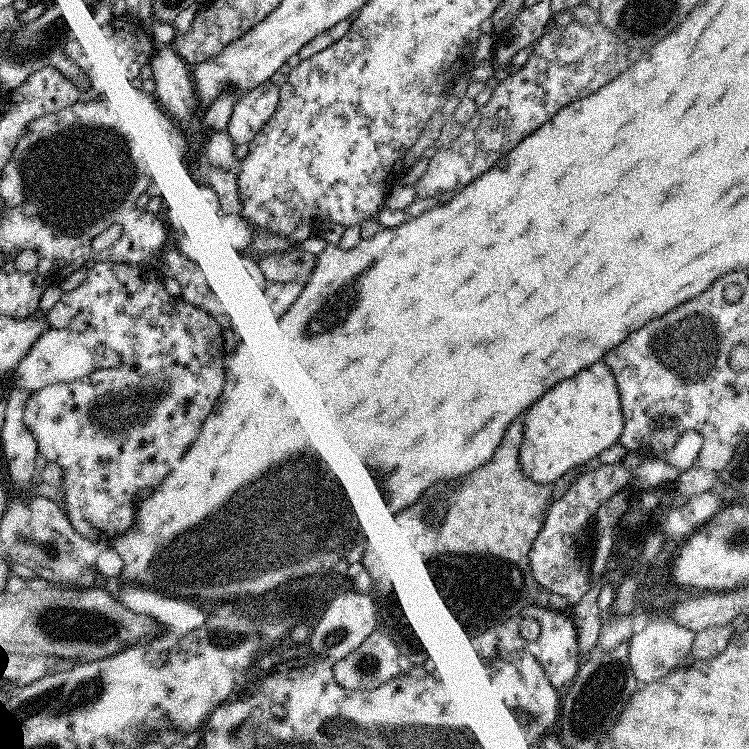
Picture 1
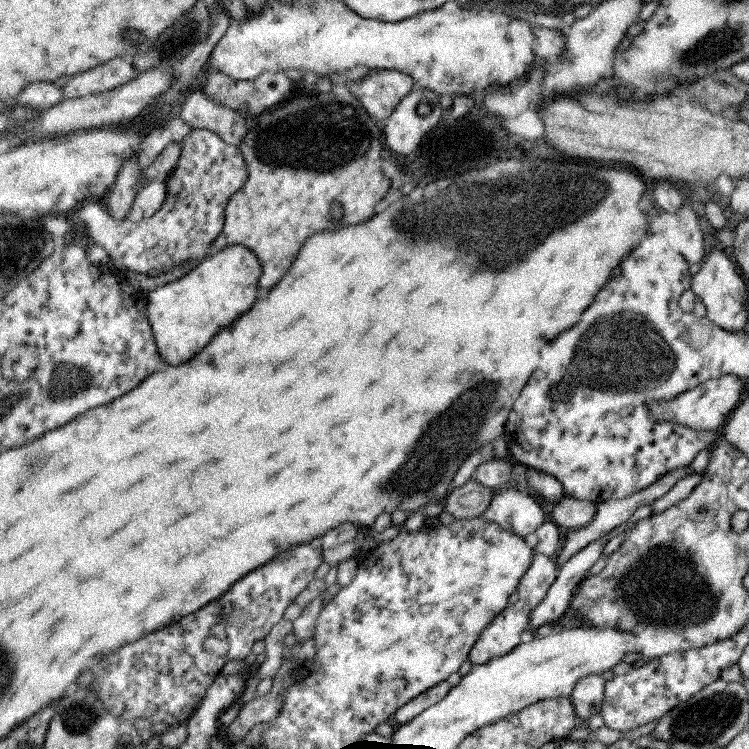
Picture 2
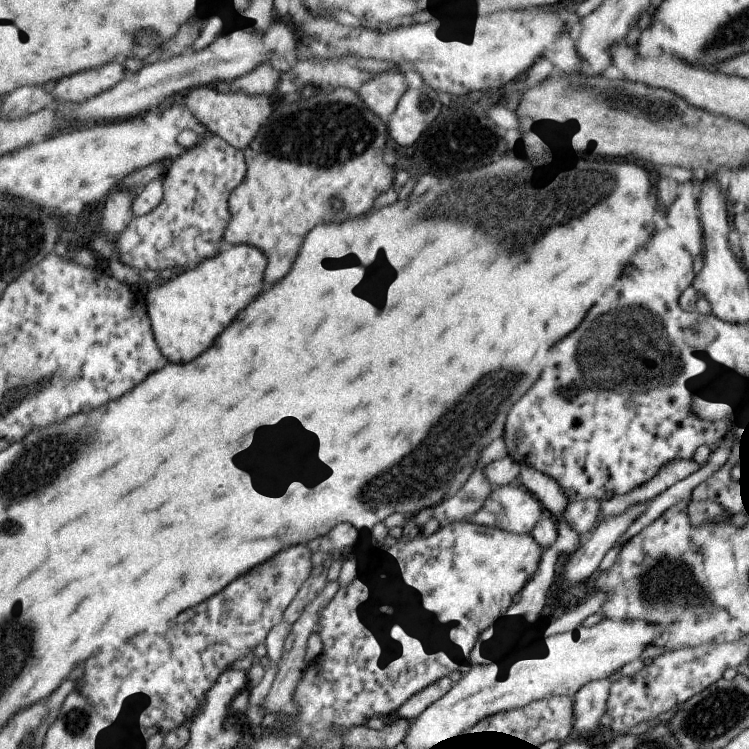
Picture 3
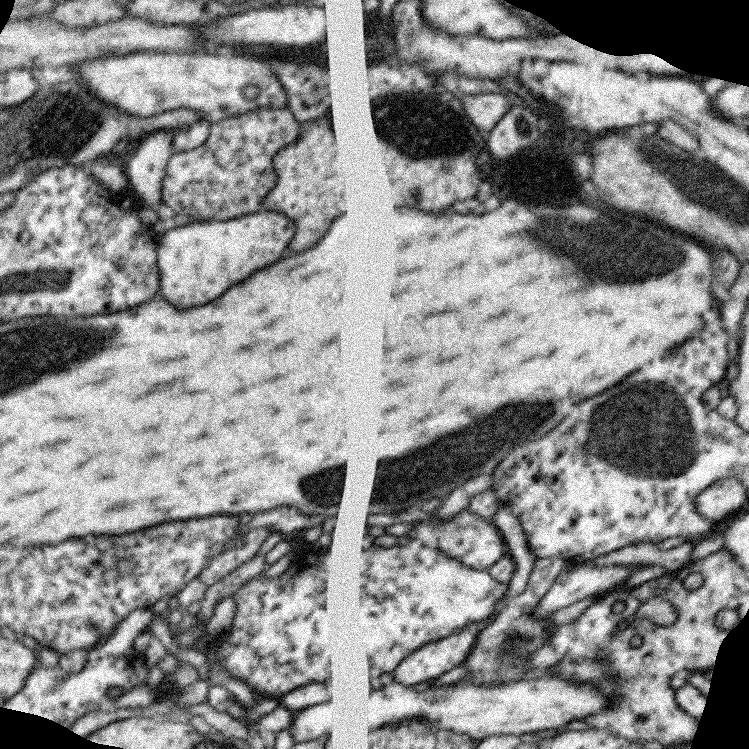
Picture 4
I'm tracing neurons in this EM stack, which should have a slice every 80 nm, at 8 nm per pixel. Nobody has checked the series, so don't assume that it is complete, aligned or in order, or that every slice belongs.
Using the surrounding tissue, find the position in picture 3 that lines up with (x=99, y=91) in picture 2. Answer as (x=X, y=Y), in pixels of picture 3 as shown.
(x=99, y=91)

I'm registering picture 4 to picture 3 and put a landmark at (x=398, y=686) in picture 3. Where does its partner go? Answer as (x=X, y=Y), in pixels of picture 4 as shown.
(x=285, y=679)

